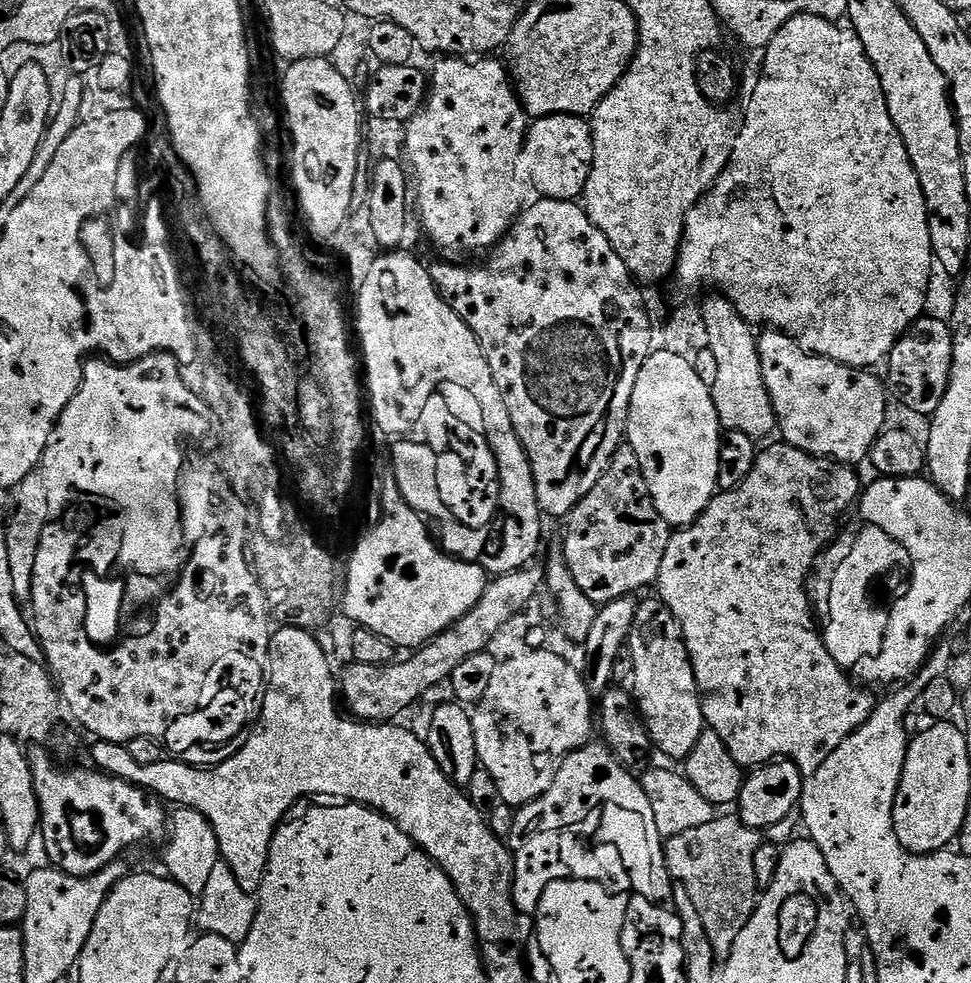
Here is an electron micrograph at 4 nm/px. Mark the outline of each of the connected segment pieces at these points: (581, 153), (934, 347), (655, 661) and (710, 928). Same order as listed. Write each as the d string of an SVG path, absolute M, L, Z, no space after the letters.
M558 115L537 119L528 129L524 138L524 148L520 151L519 163L528 171L528 180L540 191L539 195L546 200L575 201L583 193L586 178L592 169L592 126L584 116Z
M928 319L917 320L896 343L886 361L886 380L891 387L892 384L896 387L894 396L921 418L931 418L938 406L942 406L952 373L952 330L949 321Z
M653 598L637 607L626 646L634 658L634 699L655 751L677 762L687 760L694 744L706 731L704 705L680 624L663 600Z
M717 818L694 830L667 837L664 863L673 881L686 886L716 955L717 965L724 965L734 950L738 934L756 912L754 858L762 843L759 831L746 827L739 818Z

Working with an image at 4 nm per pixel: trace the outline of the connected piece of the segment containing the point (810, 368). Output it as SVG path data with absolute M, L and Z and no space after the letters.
M761 331L758 336L758 347L762 378L770 394L770 402L774 406L779 435L784 435L781 437L798 450L811 456L818 456L822 460L835 460L838 464L849 466L856 466L859 460L867 461L876 440L884 432L883 418L886 416L888 400L884 392L885 381L881 377L880 381L878 377L872 376L876 374L871 371L851 368L833 360L813 356L784 332Z

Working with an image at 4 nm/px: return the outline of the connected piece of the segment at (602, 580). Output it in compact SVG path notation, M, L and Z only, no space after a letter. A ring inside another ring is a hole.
M622 446L614 454L612 465L602 474L598 486L590 492L566 517L568 533L564 536L562 555L568 563L570 574L574 574L574 582L597 606L614 602L623 596L639 593L639 588L647 584L655 585L660 579L662 558L666 554L666 546L670 535L670 525L658 514L654 502L648 499L646 478L642 474L642 466L638 466L638 454L627 446Z

